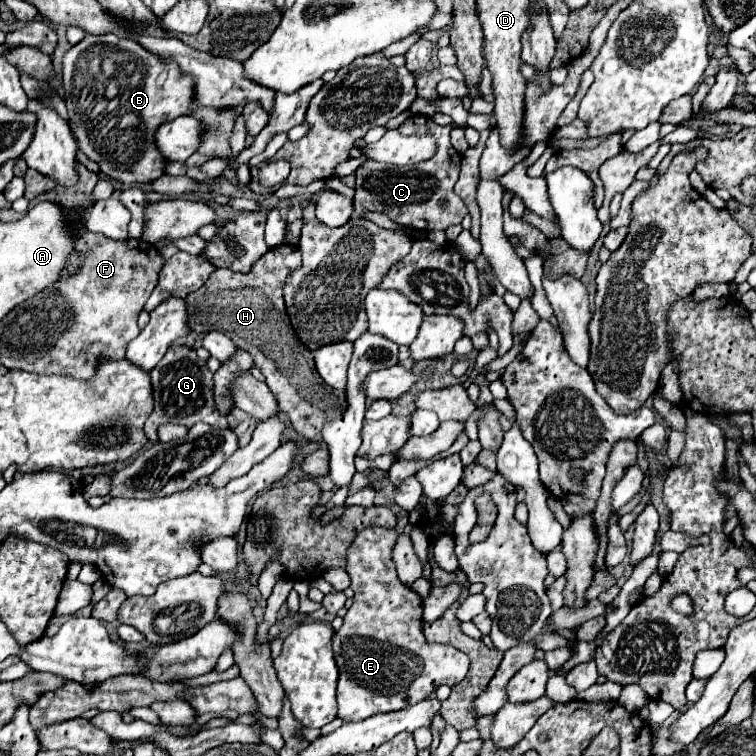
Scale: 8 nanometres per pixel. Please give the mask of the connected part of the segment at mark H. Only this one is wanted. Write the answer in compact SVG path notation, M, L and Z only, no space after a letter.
M282 244L270 248L246 274L218 268L200 290L188 296L190 326L194 332L218 330L232 338L238 348L250 352L254 364L266 376L266 384L276 396L278 408L288 414L294 430L306 440L322 444L324 424L340 418L346 412L348 398L346 390L334 390L322 382L314 368L314 354L306 350L288 324L290 320L284 306L284 284L290 270L298 268L300 264L302 256L298 248Z

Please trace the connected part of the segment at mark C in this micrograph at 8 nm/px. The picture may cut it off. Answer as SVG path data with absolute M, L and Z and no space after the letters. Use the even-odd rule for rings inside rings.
M414 116L402 124L402 132L406 136L412 134L430 134L436 138L436 154L430 160L412 164L412 168L392 168L376 160L366 160L356 170L356 196L354 196L354 216L362 216L364 210L378 210L390 216L390 220L408 226L412 230L430 232L430 230L446 230L448 226L460 224L466 216L466 206L460 196L454 194L454 184L460 172L460 154L450 144L450 130L452 126L438 126L432 118ZM440 200L448 204L442 206Z

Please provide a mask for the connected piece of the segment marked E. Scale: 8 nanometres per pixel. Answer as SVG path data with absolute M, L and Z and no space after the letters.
M366 528L358 534L354 544L350 546L350 554L346 558L346 572L352 578L354 604L344 616L344 624L338 632L334 632L332 648L334 660L340 670L338 678L338 718L344 722L360 722L368 716L380 712L394 712L408 708L424 698L430 698L432 692L442 686L454 686L464 680L470 660L464 652L442 646L428 644L422 634L422 598L408 586L404 586L396 576L396 564L392 560L392 550L396 546L396 530L388 528Z

